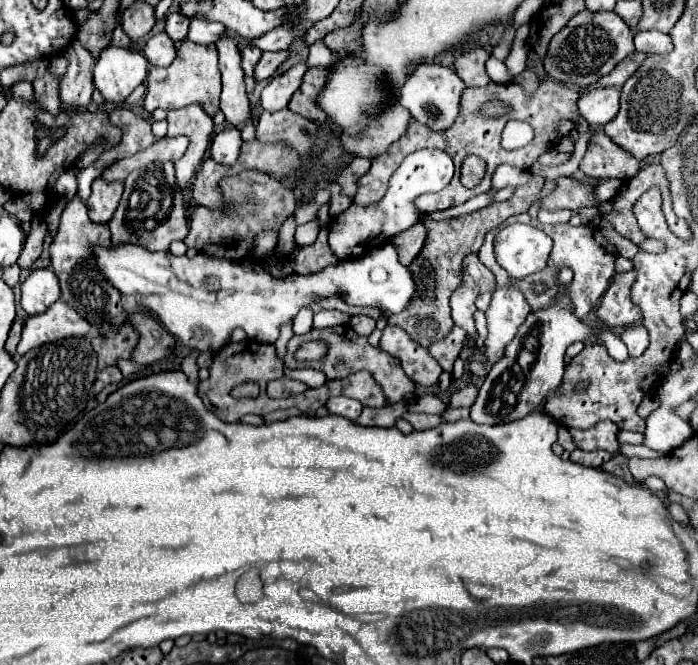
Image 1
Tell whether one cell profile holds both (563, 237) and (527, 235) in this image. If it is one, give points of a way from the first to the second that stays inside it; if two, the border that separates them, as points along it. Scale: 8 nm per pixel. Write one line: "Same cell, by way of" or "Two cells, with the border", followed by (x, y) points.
Two cells, with the border (513, 224), (533, 225), (544, 231), (553, 241), (553, 249), (550, 253), (547, 267), (543, 271), (534, 273), (518, 283)

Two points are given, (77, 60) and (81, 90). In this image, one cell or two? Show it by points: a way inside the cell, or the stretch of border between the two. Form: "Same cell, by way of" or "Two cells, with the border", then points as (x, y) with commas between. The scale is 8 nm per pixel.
Same cell, by way of (72, 85)

